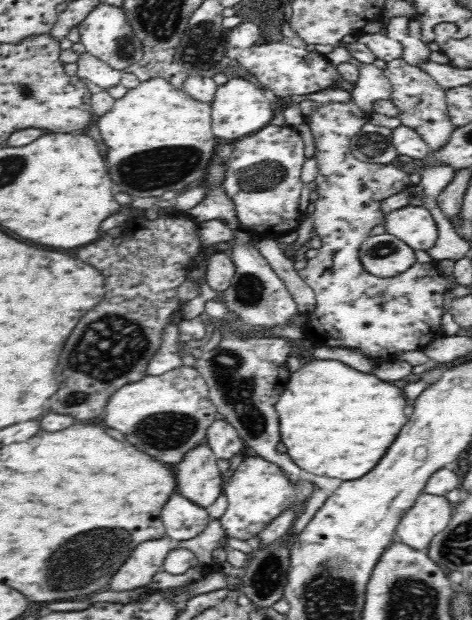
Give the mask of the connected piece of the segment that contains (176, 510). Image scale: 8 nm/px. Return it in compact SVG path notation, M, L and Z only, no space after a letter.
M175 491L171 499L165 503L161 519L163 519L165 535L174 543L178 543L199 535L212 518L207 509Z

